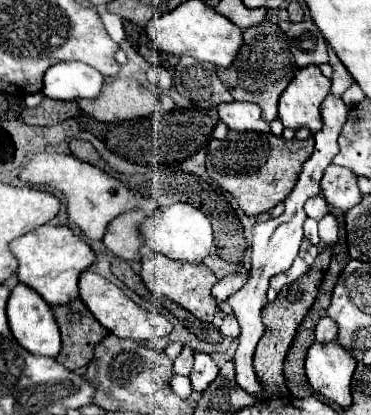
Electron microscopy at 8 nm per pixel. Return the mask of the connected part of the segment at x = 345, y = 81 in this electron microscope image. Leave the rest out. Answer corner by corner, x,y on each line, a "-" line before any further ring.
328,46
328,54
330,54
330,66
334,68
334,74
332,74
332,94
342,96
344,90
354,84
354,80
352,80
352,76
346,72
344,64
340,64
340,58
332,52
330,46

